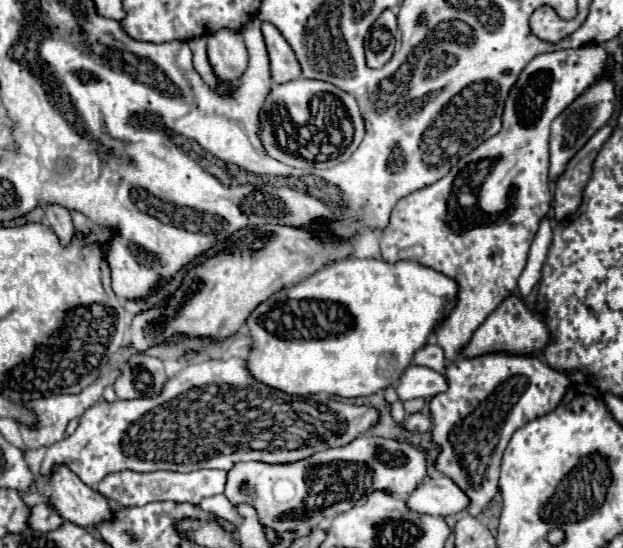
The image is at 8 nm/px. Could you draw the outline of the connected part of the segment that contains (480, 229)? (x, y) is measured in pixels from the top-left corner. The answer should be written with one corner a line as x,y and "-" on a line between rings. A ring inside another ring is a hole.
588,44
588,46
580,46
580,48
566,48
566,50
556,50
556,52
544,52
544,54
538,54
534,56
526,68
520,72
516,84
510,88
508,92
508,98
504,102
504,112
502,112
502,130
498,134
494,134
492,138
484,140
478,148
474,148
470,154
466,154
464,158
460,158
460,162
456,162
456,166
452,166
452,170
442,178
438,180
436,184
424,188
424,190
418,190
418,192
412,192
410,196
402,198
396,208
392,210
392,218
390,218
390,226
388,230
382,230
382,242
380,242
380,248
382,248
382,256
384,260
388,262
398,262
398,260
414,260
410,258
412,252
416,248
422,248
422,256
416,258
416,262
424,264
424,266
430,266
450,278
454,278
460,286
460,296
458,296
458,304
456,308
452,310
452,314
438,326
436,330
436,336
438,336
438,346
444,350
446,358
448,360
456,360
460,358
462,350
466,348
466,344
470,342
472,334
476,332
476,328
508,298
516,292
516,280
518,276
522,274
524,266
526,266
526,256
528,256
528,248
530,248
530,242
540,226
540,218
544,218
544,214
550,212
550,202
552,202
552,194
550,194
550,184
548,184
548,140
550,140
550,124
552,120
568,106
574,102
574,98
578,98
592,82
596,82
596,78
600,78
606,70
606,50
600,46
600,44

